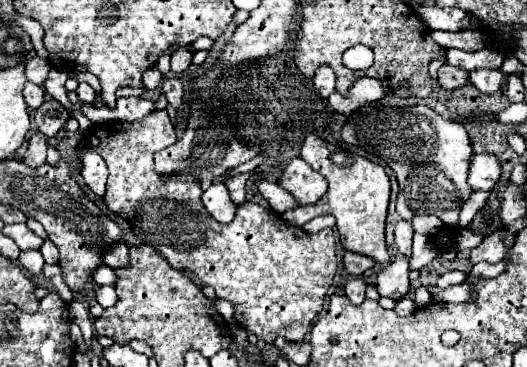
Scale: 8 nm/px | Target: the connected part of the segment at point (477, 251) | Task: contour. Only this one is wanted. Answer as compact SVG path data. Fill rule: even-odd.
M492 232L490 236L486 236L480 242L480 246L476 246L472 250L472 254L470 254L470 266L478 264L478 262L490 262L490 264L500 262L504 258L504 254L506 254L506 246L502 242L500 232Z

